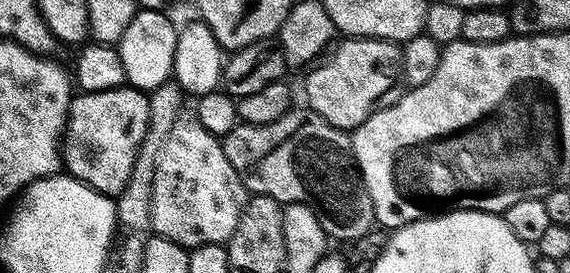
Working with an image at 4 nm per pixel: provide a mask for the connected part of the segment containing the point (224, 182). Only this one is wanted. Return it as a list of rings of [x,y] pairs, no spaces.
[[[182,116],[178,120],[174,120],[174,128],[170,128],[170,136],[166,136],[166,144],[162,148],[160,159],[154,172],[154,196],[152,197],[153,235],[165,238],[166,240],[174,240],[179,246],[185,248],[195,248],[202,244],[214,244],[215,242],[221,244],[227,243],[229,236],[232,235],[234,228],[238,224],[240,213],[244,211],[245,201],[246,191],[244,181],[238,176],[234,164],[230,164],[230,160],[226,160],[223,141],[217,135],[206,132],[206,128],[202,128],[202,124],[194,116]]]

